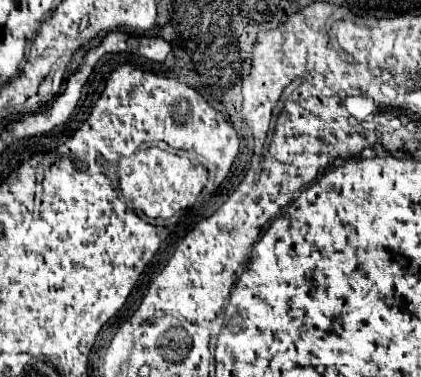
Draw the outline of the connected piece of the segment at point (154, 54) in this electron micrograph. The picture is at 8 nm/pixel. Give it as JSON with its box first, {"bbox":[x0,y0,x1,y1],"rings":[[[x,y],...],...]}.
{"bbox":[144,36,172,62],"rings":[[[159,36],[145,37],[144,40],[144,56],[145,58],[155,61],[164,62],[168,52],[172,50],[172,45],[168,44],[166,40],[162,40]]]}

